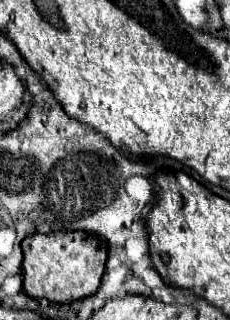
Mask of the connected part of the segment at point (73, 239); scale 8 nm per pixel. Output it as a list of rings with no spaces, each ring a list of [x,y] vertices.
[[[52,232],[34,234],[22,240],[22,276],[24,292],[36,300],[46,298],[56,304],[70,304],[74,300],[92,296],[104,274],[106,244],[100,238],[84,232]]]

